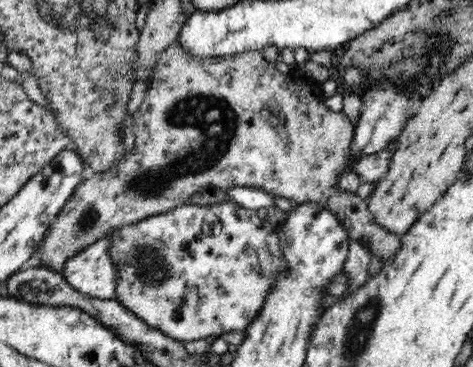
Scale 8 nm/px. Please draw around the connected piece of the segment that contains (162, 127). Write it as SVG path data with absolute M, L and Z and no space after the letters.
M180 40L164 48L154 75L148 79L142 105L129 122L136 135L133 154L126 153L126 157L106 173L89 174L48 226L29 265L60 272L68 259L107 237L110 231L173 210L186 203L192 194L212 186L223 190L252 187L285 197L293 204L316 202L328 206L342 220L351 240L364 238L372 254L382 257L383 262L393 258L400 247L399 236L374 221L362 198L338 192L339 173L353 139L352 121L343 111L331 111L323 95L312 91L312 85L284 75L276 61L267 61L261 50L211 58L192 57Z

